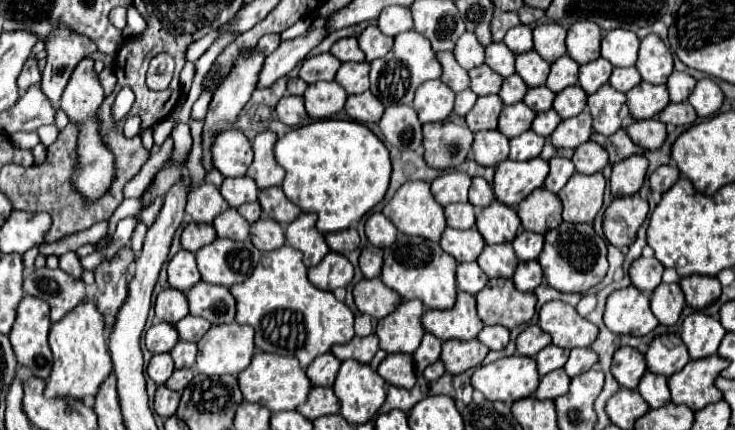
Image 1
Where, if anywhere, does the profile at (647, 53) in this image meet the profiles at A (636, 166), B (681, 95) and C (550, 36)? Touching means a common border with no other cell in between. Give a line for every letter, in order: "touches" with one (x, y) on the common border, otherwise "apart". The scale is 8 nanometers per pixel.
A: apart
B: touches (668, 76)
C: apart

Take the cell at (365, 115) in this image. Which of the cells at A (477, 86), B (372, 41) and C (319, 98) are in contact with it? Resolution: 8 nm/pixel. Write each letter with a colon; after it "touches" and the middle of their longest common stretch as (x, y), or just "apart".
A: apart
B: apart
C: touches (345, 103)

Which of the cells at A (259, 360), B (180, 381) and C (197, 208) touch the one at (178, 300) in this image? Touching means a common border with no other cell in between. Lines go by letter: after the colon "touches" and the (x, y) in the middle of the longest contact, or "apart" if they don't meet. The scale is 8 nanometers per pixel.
A: apart
B: apart
C: apart

